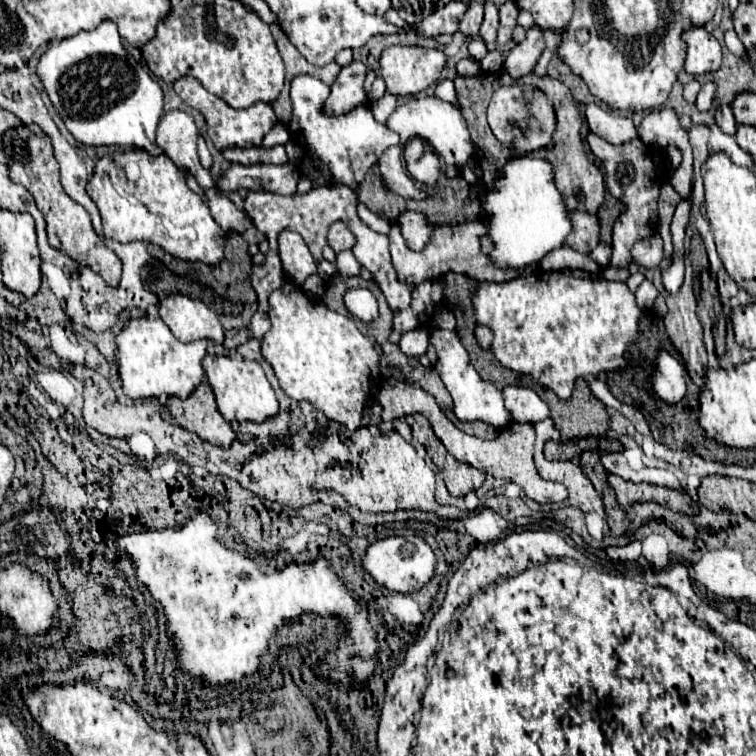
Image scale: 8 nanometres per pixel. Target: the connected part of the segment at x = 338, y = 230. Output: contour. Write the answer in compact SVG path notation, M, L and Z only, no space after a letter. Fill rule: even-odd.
M335 222L331 226L331 242L329 242L329 246L335 252L341 252L341 250L353 248L353 244L355 244L355 236L347 230L347 226L343 222Z

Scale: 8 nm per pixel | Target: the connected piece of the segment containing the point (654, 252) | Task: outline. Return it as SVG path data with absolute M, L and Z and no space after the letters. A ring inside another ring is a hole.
M659 234L643 238L633 246L631 254L633 262L641 264L643 268L657 268L663 260L663 238Z

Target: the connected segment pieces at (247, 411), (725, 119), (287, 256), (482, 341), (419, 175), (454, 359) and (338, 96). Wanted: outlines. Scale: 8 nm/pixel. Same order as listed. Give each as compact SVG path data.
M207 354L203 358L203 368L209 378L209 384L215 392L219 412L229 422L265 422L269 418L275 418L279 412L277 396L263 372L263 368L257 362L249 362L243 358L229 358L229 356L211 356Z
M721 104L719 108L717 108L717 112L715 112L715 120L717 120L717 126L725 132L725 134L735 134L737 132L737 120L735 120L735 116L733 116L733 110L731 110L731 106L727 106L727 104Z
M287 230L279 234L279 254L283 270L295 286L301 286L307 280L307 276L317 274L317 264L299 234Z
M475 326L475 338L483 350L491 348L491 330L487 330L485 326Z
M413 138L405 146L405 162L411 176L423 184L433 186L441 173L441 162L438 154L435 154L423 140Z
M433 328L431 332L433 332L431 334L431 344L433 344L433 348L437 352L437 358L439 358L435 370L439 372L443 384L447 386L449 394L453 396L453 402L455 402L453 412L455 412L455 416L461 422L481 420L481 422L487 422L487 424L491 424L495 428L503 428L507 422L511 422L511 414L505 410L501 390L497 390L493 384L481 380L481 376L473 368L473 364L469 360L469 354L463 348L457 332L447 332L447 330L441 330L441 328Z
M351 62L341 68L335 84L331 86L331 94L323 104L325 114L341 116L351 112L355 106L365 104L367 96L363 90L363 82L367 76L367 68L363 62Z

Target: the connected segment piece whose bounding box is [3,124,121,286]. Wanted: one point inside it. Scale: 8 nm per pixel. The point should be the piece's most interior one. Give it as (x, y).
(31, 162)

